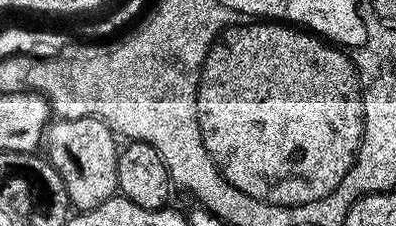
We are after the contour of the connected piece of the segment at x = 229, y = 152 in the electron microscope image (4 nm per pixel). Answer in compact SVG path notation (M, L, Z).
M241 28L241 32L225 32L225 36L221 36L221 44L217 44L217 48L213 48L213 56L209 56L209 64L205 64L205 80L201 80L198 87L198 111L201 114L201 129L204 133L207 154L221 171L223 178L227 178L227 182L231 182L231 186L235 186L235 190L243 190L243 194L251 194L251 198L259 198L259 202L267 202L275 206L303 206L307 202L327 198L327 194L331 194L331 190L335 190L335 186L339 186L339 182L343 182L343 174L347 174L347 170L351 170L357 157L357 151L362 148L363 134L366 132L365 94L365 84L361 84L361 80L357 80L357 76L353 76L353 68L349 68L349 64L345 64L345 60L337 60L337 56L333 56L333 52L329 52L329 48L321 48L321 44L317 44L317 40L309 40L309 36L293 36L293 32L285 32L285 28Z

